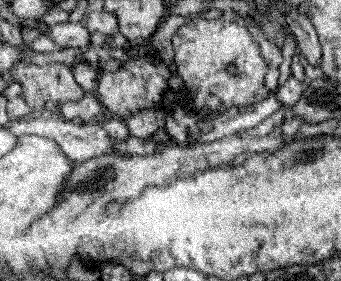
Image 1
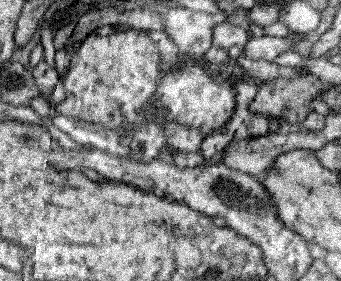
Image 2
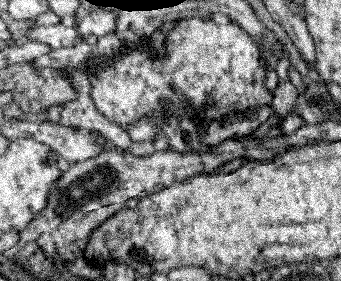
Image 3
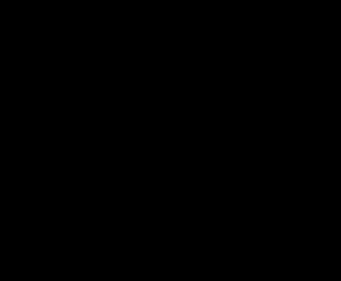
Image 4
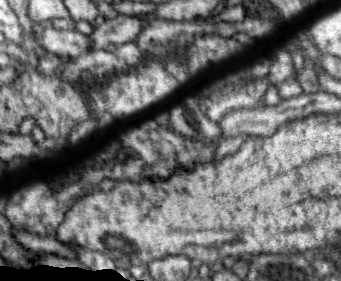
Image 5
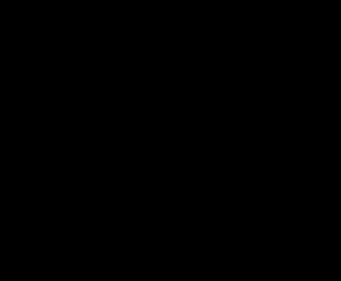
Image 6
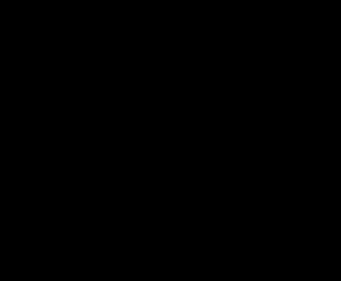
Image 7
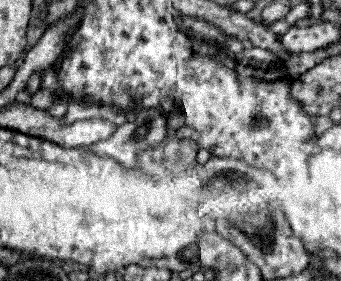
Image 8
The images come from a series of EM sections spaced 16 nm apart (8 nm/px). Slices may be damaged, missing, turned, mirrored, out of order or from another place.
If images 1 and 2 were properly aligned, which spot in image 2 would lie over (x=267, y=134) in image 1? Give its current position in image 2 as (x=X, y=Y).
(x=63, y=148)

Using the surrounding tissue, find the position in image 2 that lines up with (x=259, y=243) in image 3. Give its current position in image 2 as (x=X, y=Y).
(x=91, y=262)

